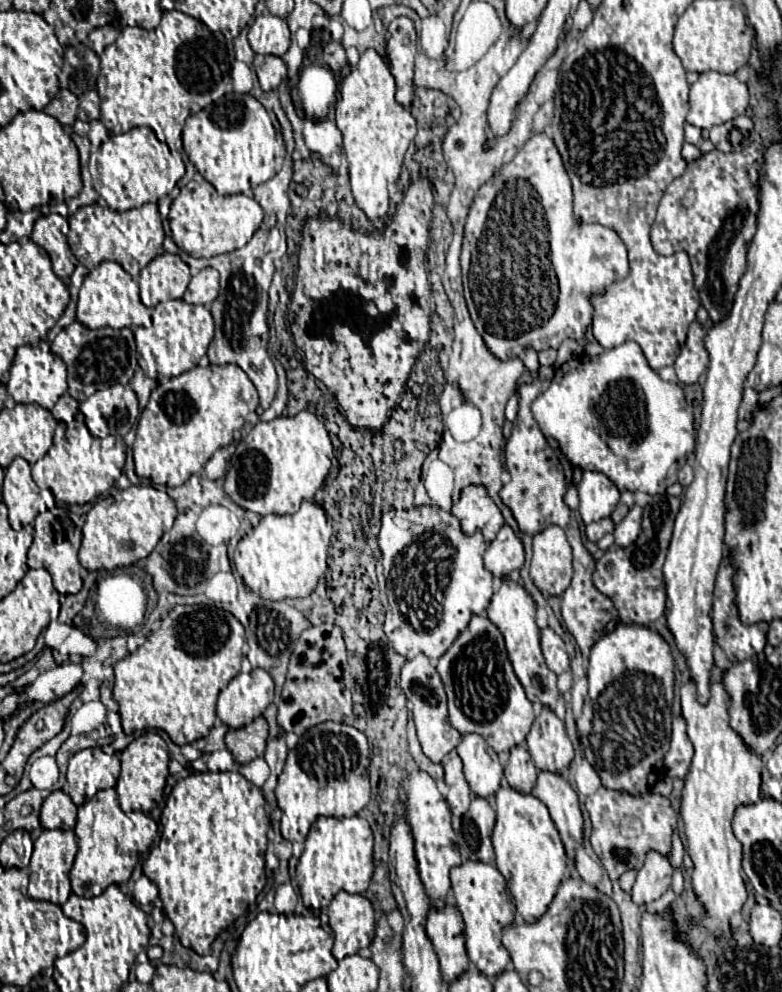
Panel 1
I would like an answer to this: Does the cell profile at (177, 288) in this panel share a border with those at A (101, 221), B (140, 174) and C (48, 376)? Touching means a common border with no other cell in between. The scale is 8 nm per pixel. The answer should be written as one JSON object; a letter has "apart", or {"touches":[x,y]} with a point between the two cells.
{"A":{"touches":[148,263]},"B":"apart","C":"apart"}

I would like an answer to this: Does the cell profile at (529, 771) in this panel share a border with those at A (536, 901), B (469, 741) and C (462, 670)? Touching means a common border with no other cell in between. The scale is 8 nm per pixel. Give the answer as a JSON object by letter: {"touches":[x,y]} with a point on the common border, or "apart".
{"A":{"touches":[516,790]},"B":{"touches":[503,772]},"C":{"touches":[514,748]}}

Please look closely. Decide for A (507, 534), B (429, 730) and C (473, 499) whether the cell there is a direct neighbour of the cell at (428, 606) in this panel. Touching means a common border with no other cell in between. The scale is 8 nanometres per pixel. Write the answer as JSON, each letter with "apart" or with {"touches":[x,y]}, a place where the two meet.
{"A":{"touches":[484,564]},"B":{"touches":[424,655]},"C":{"touches":[467,533]}}

